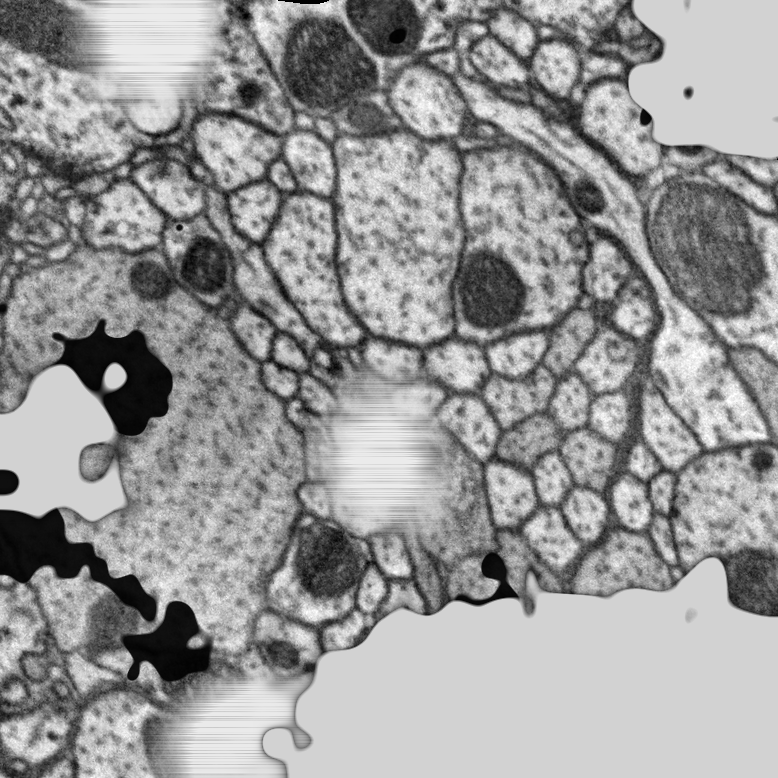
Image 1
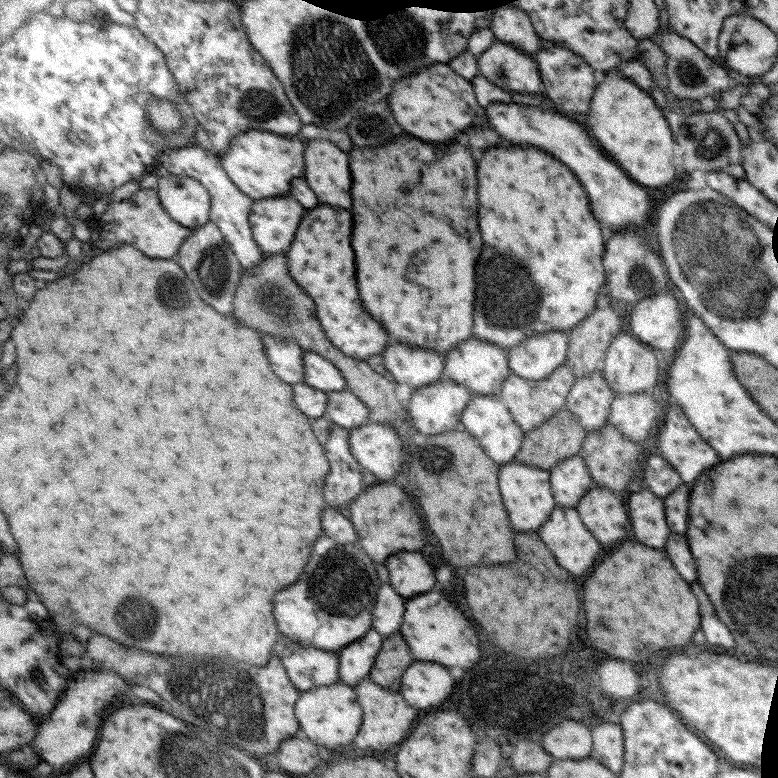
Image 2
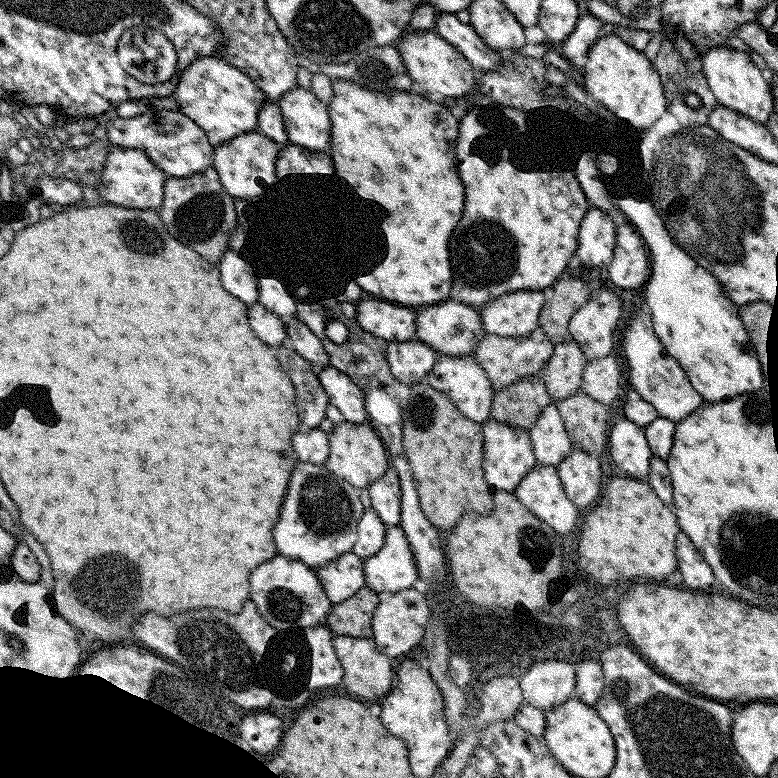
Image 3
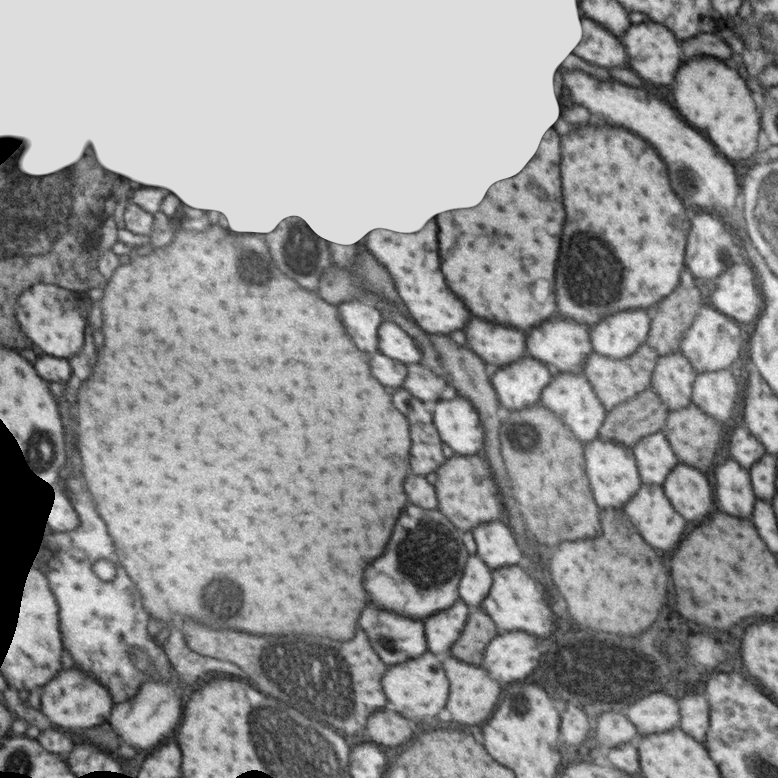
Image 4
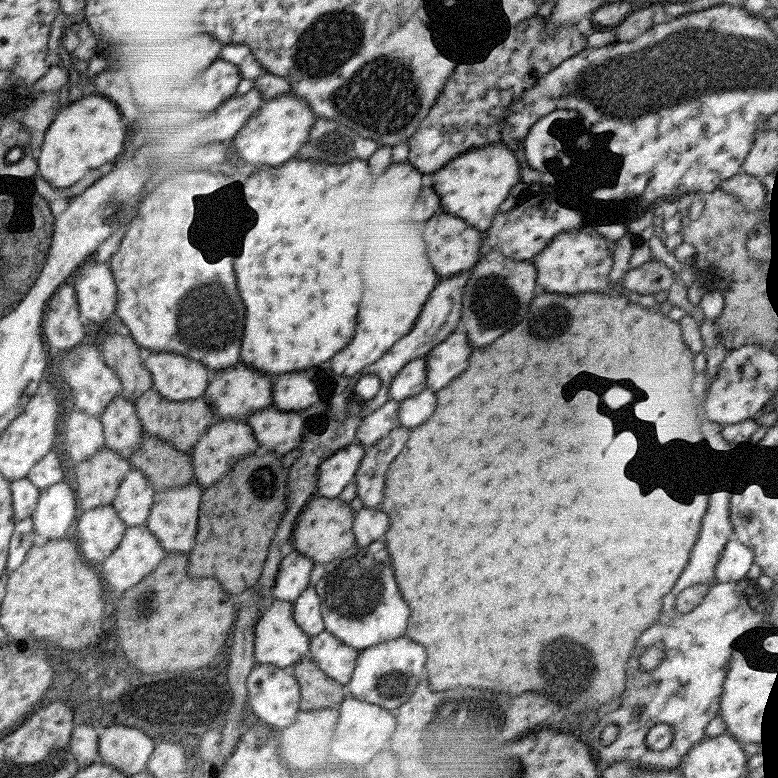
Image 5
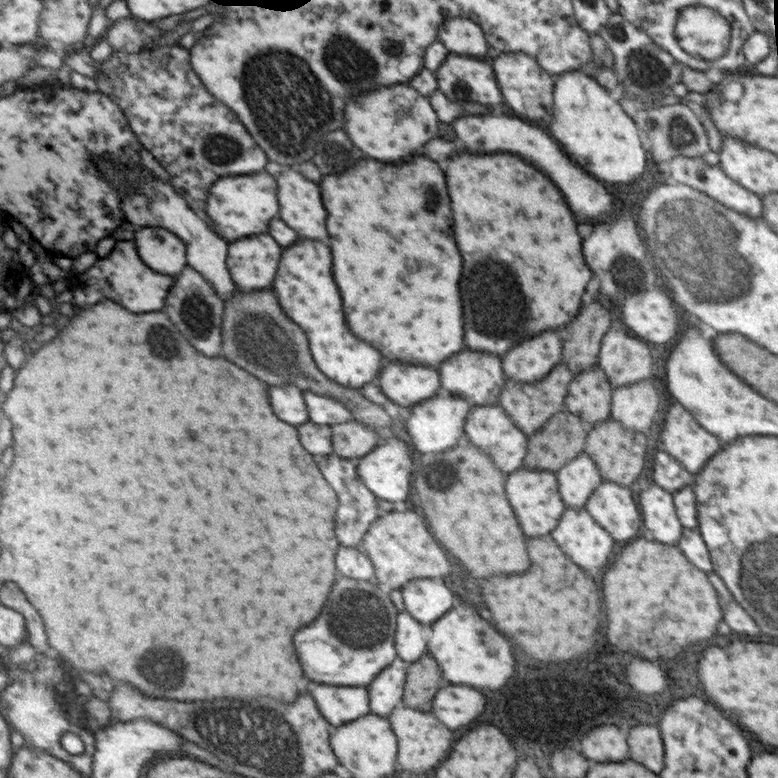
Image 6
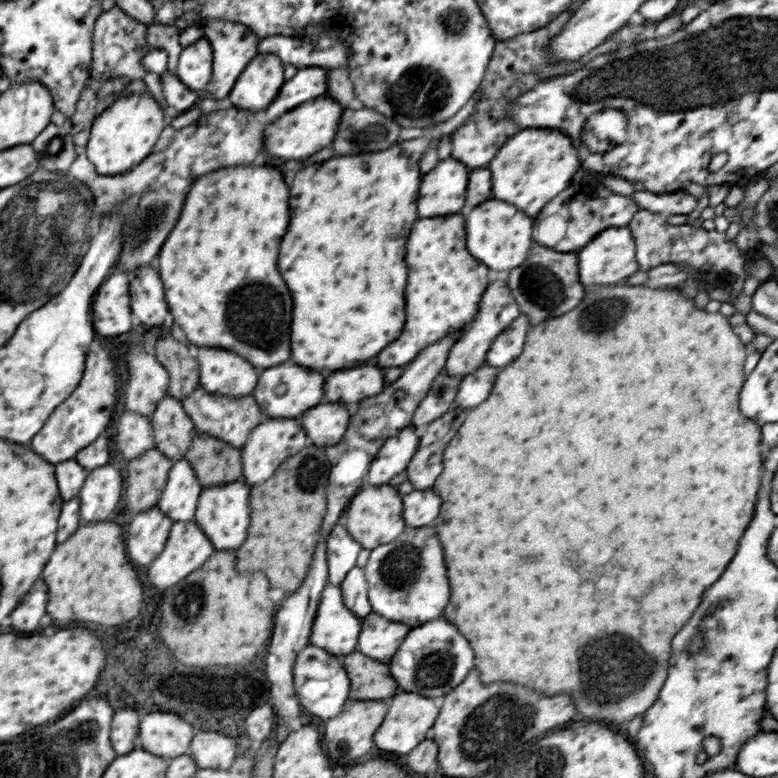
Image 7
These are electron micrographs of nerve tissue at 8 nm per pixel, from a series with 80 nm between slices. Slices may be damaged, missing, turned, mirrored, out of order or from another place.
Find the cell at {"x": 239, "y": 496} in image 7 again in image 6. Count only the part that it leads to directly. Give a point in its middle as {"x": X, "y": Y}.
{"x": 534, "y": 493}

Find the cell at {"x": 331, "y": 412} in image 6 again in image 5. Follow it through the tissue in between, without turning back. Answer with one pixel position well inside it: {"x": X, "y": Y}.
{"x": 412, "y": 380}

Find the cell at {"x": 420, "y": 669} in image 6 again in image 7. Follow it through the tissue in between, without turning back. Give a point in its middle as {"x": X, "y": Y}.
{"x": 370, "y": 680}

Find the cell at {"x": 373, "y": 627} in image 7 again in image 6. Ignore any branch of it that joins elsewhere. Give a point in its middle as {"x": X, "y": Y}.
{"x": 385, "y": 693}

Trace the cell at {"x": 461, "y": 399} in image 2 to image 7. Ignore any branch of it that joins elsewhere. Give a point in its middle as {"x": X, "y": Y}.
{"x": 326, "y": 423}

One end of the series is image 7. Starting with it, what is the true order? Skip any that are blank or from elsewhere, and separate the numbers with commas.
7, 3, 5, 1, 4, 2, 6

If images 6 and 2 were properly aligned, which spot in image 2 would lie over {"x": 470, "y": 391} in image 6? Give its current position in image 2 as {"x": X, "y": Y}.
{"x": 476, "y": 375}

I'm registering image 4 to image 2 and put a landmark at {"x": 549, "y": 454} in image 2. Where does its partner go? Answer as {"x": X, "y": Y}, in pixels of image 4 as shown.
{"x": 636, "y": 427}

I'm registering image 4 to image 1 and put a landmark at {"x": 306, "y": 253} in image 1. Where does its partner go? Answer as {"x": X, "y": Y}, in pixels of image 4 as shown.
{"x": 404, "y": 241}

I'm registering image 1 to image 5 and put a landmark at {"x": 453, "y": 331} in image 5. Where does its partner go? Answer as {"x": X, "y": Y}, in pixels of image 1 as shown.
{"x": 241, "y": 296}

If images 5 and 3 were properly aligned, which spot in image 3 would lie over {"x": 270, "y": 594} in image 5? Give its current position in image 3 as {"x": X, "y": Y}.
{"x": 411, "y": 522}

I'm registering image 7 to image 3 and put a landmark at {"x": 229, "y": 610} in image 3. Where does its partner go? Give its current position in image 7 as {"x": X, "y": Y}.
{"x": 488, "y": 680}

